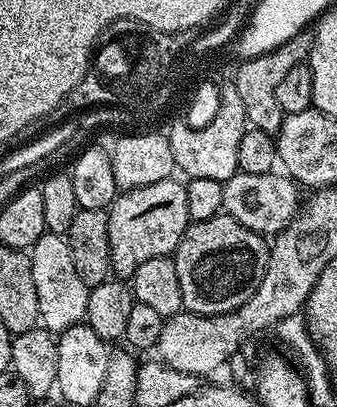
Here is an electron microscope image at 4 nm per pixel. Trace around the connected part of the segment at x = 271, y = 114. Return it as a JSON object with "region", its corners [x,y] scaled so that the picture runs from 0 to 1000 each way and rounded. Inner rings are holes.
{"region":[[[902,71],[875,81],[861,98],[843,101],[822,118],[804,120],[801,128],[700,157],[697,201],[709,219],[709,241],[721,248],[727,300],[742,314],[819,334],[822,319],[840,307],[849,280],[828,268],[828,246],[816,241],[816,216],[840,201],[840,189],[852,189],[861,170],[890,165],[914,147],[926,118],[929,76]]]}

